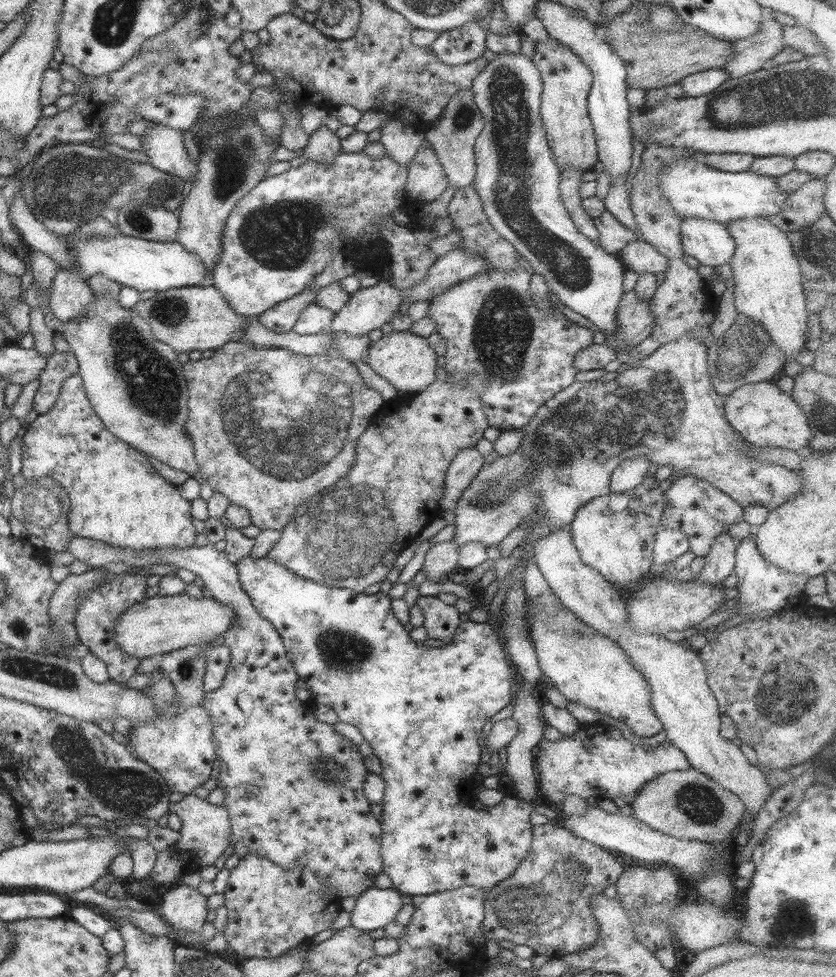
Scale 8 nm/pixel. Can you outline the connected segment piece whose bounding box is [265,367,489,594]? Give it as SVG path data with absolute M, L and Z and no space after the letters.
M438 367L436 381L418 393L401 393L391 401L384 401L378 409L370 426L358 438L355 462L350 473L333 486L322 490L309 501L311 513L294 518L282 531L280 541L266 554L268 560L274 560L286 566L290 572L321 583L326 587L346 588L363 594L364 590L376 583L386 583L386 575L396 562L397 556L424 529L440 517L440 500L445 492L446 474L452 460L460 450L475 448L478 440L489 427L484 414L484 404L480 400L486 389L486 380L482 376L470 374L468 386L463 382L448 382L448 372Z

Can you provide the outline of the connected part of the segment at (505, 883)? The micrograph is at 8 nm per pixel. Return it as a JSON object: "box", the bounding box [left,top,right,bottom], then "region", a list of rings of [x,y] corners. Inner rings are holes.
{"box":[483,823,624,959],"region":[[[559,823],[533,826],[532,838],[530,851],[520,866],[516,867],[516,871],[486,891],[483,934],[487,941],[508,940],[515,945],[526,945],[534,950],[535,955],[544,955],[550,959],[577,955],[580,950],[592,948],[599,938],[598,921],[590,907],[592,898],[603,894],[606,886],[616,883],[624,866],[618,855],[578,838]]]}

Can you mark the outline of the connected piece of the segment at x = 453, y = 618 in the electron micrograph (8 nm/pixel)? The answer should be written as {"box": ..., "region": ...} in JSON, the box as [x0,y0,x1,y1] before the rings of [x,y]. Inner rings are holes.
{"box":[417,596,460,644],"region":[[[435,596],[420,597],[417,604],[424,612],[423,626],[428,638],[444,640],[450,644],[460,629],[460,611],[454,605],[444,604]]]}

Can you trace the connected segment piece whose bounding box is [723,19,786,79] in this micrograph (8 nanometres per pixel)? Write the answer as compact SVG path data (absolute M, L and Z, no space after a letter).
M775 19L763 20L760 32L733 44L733 54L723 68L730 79L767 67L769 60L774 59L786 46L782 37L782 26Z

